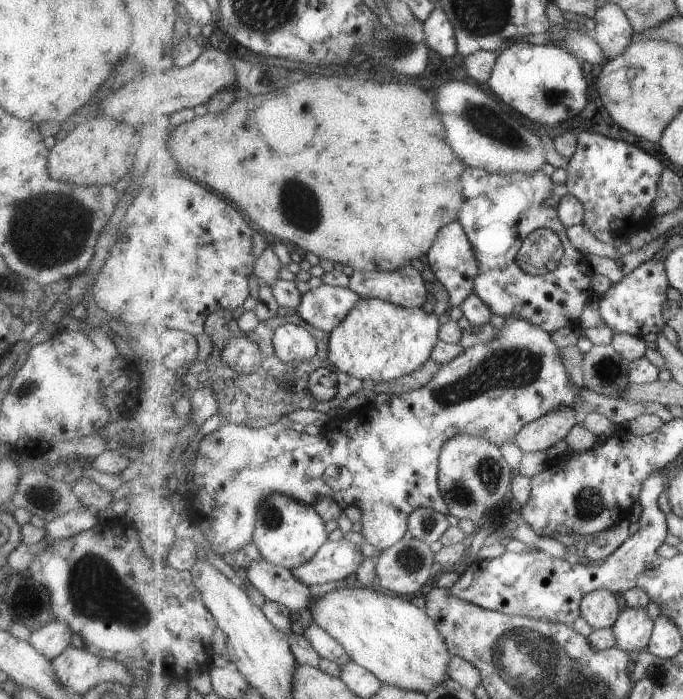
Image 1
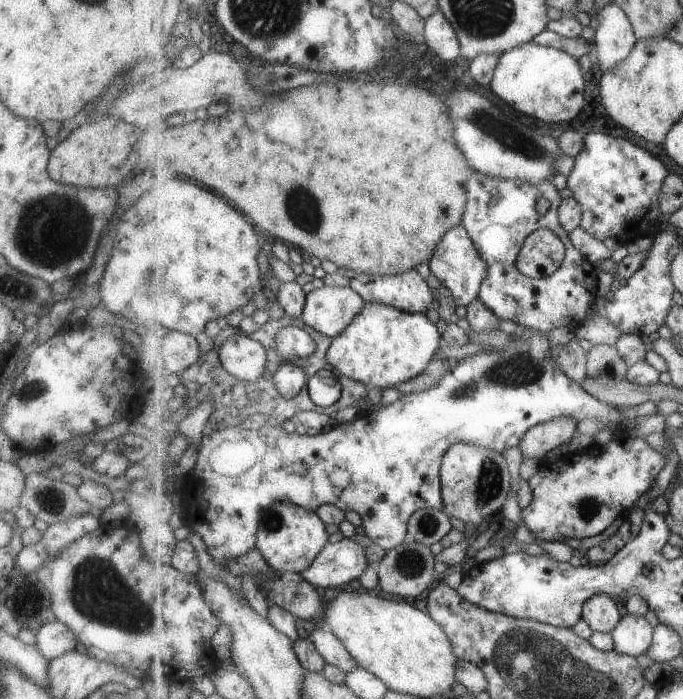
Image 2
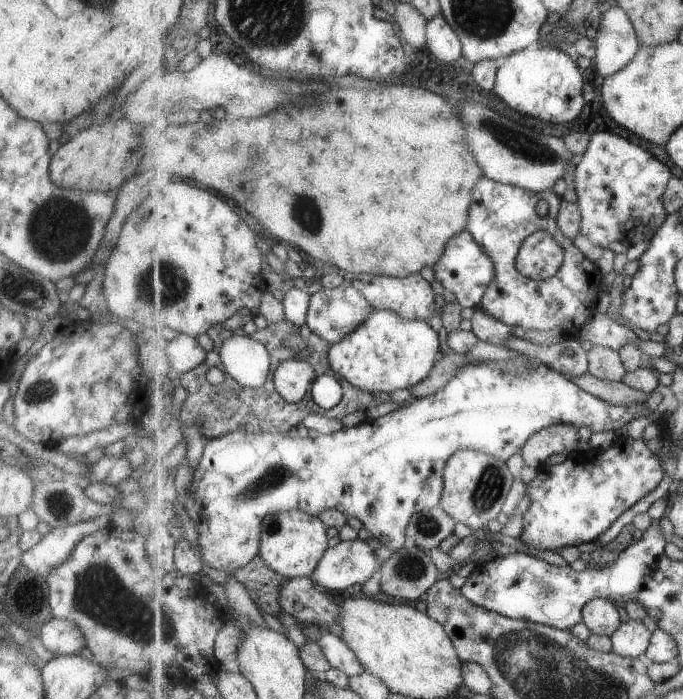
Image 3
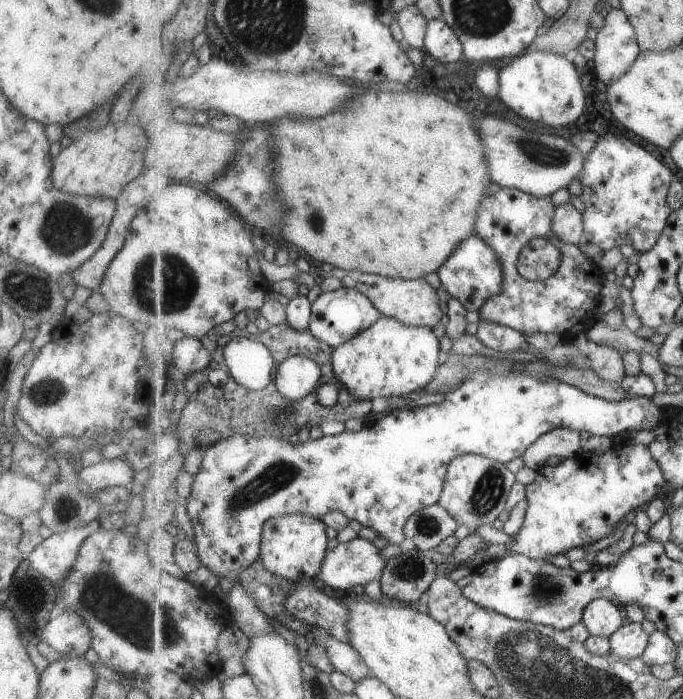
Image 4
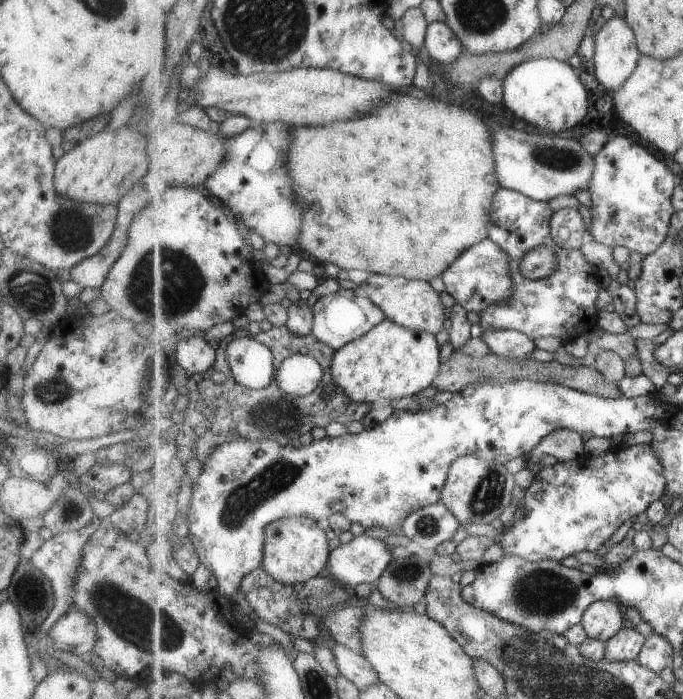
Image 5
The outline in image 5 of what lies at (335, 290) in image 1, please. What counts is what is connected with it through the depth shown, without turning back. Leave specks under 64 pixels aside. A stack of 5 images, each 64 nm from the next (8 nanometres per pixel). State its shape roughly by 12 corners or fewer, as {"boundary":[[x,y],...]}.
{"boundary":[[358,289],[318,298],[313,334],[339,350],[387,315]]}

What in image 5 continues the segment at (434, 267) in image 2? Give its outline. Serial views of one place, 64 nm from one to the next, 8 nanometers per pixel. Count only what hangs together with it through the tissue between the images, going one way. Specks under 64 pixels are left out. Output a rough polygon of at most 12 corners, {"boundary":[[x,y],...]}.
{"boundary":[[478,242],[442,274],[467,312],[513,298],[509,254]]}

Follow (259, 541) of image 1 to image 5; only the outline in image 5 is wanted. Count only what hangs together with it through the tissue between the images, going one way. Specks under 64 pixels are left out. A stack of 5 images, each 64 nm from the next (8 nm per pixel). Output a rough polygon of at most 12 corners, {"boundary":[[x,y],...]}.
{"boundary":[[282,518],[266,529],[265,570],[283,584],[322,575],[326,525]]}

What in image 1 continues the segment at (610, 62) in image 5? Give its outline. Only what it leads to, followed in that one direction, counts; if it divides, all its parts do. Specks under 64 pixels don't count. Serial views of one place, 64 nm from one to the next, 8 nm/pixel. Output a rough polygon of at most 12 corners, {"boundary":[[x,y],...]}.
{"boundary":[[617,3],[593,14],[595,40],[607,60],[633,42],[634,28]]}

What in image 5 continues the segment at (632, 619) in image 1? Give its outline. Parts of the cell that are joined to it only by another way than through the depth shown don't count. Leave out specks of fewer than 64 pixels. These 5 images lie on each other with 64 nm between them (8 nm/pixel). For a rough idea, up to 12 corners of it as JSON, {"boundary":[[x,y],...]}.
{"boundary":[[625,624],[607,641],[607,660],[636,660],[647,637]]}

